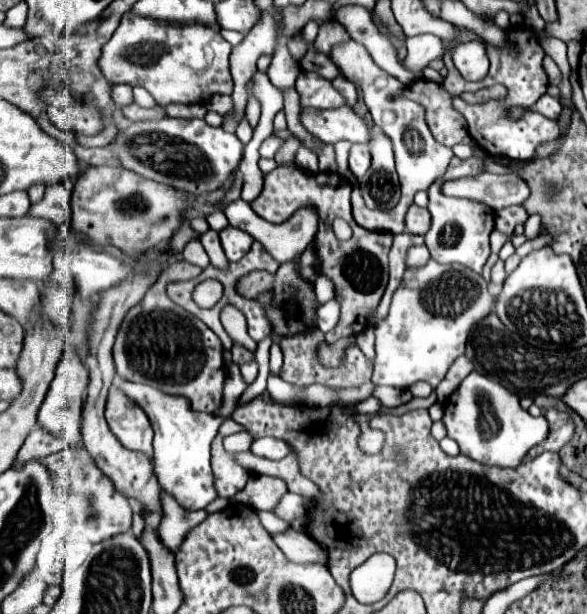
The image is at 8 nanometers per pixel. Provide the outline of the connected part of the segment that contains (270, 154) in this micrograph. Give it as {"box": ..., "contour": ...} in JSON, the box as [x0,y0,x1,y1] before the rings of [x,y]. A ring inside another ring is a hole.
{"box":[259,136,283,158],"contour":[[[269,136],[267,140],[263,140],[261,148],[259,148],[259,154],[261,158],[275,158],[277,150],[283,146],[283,140],[277,138],[277,136]]]}

